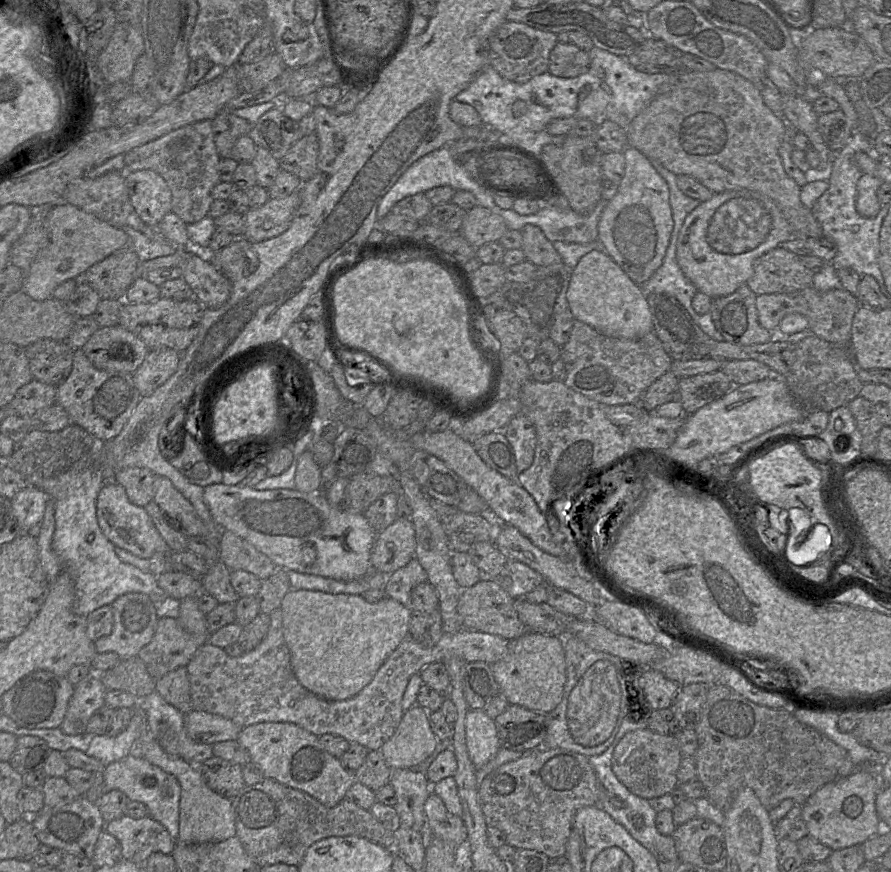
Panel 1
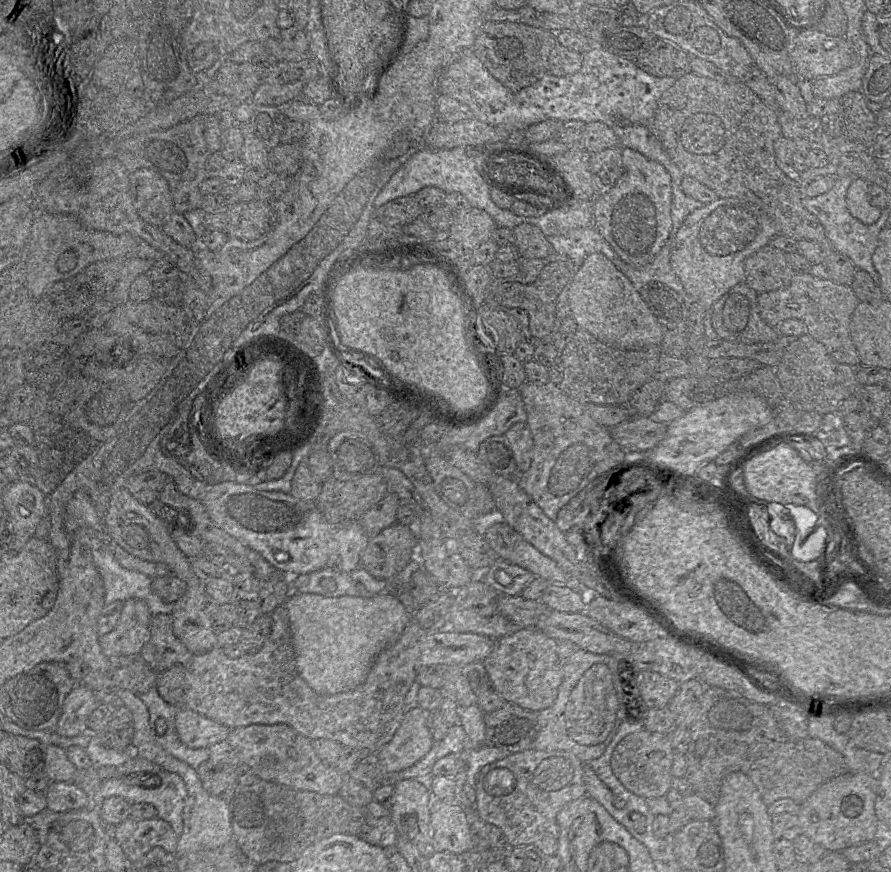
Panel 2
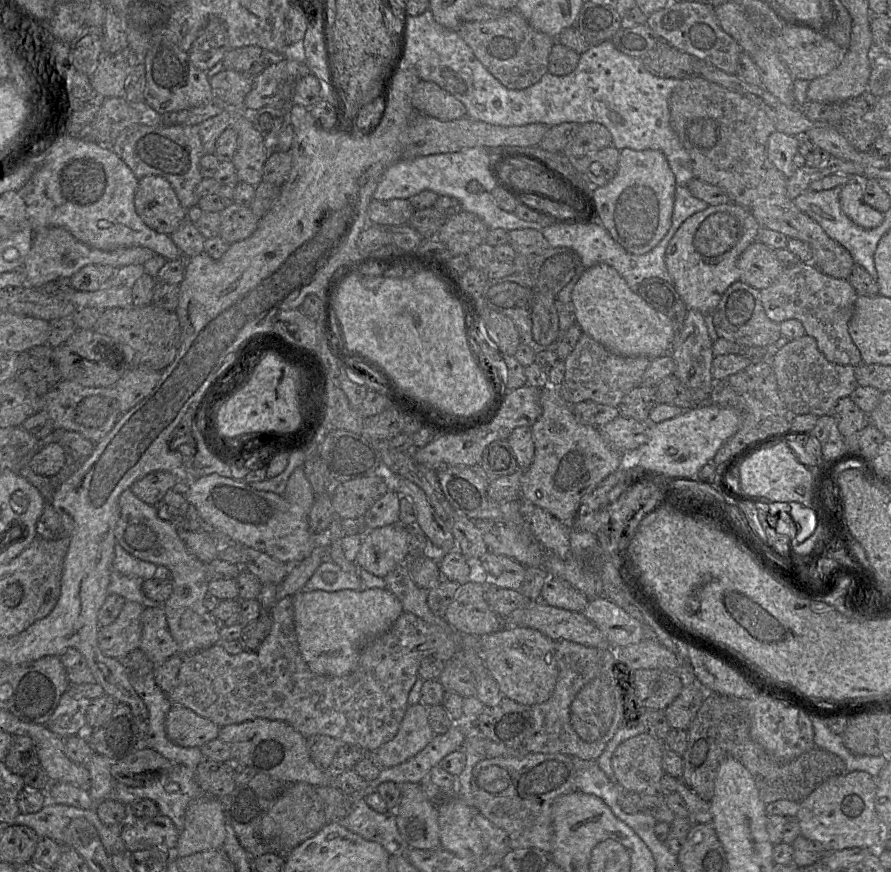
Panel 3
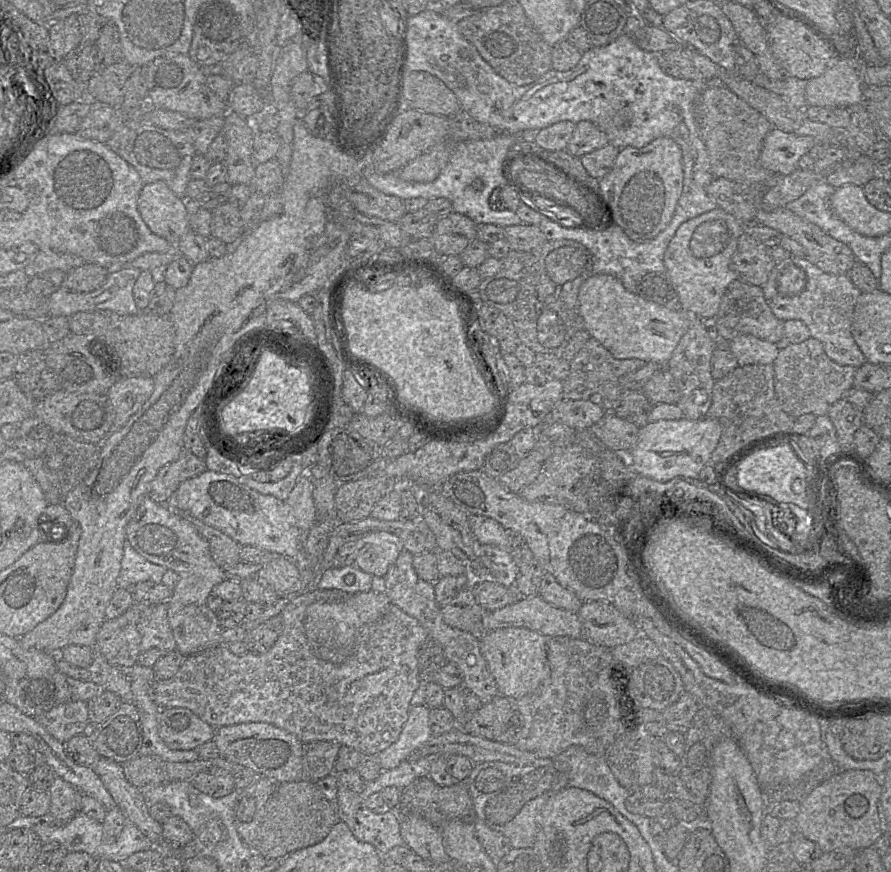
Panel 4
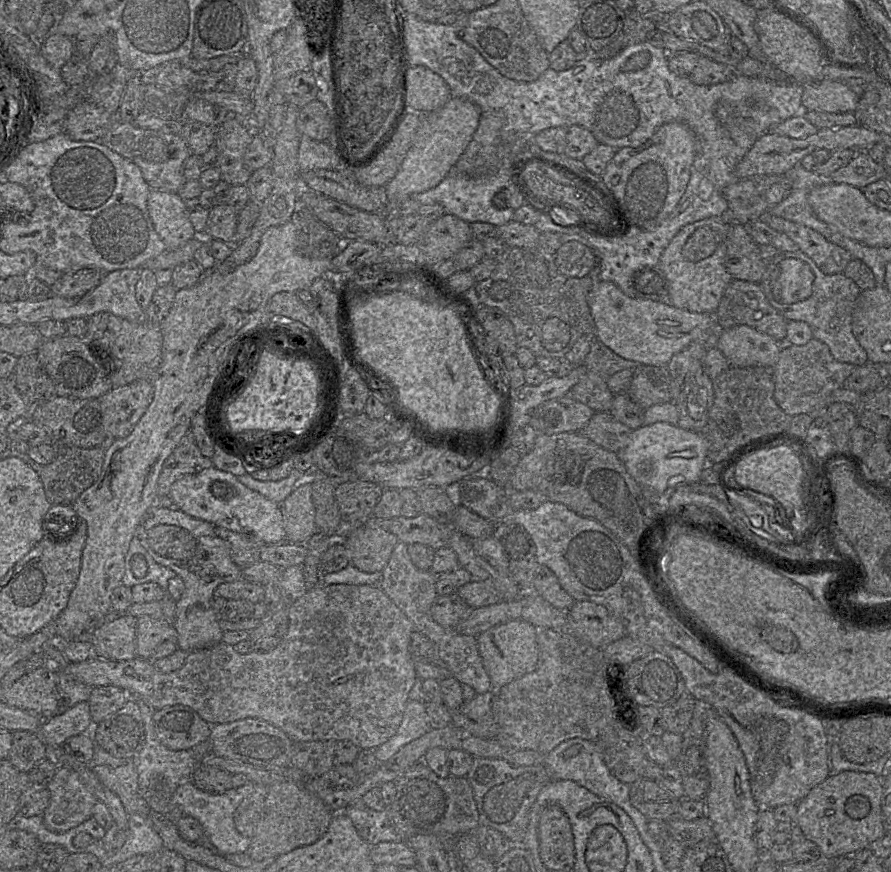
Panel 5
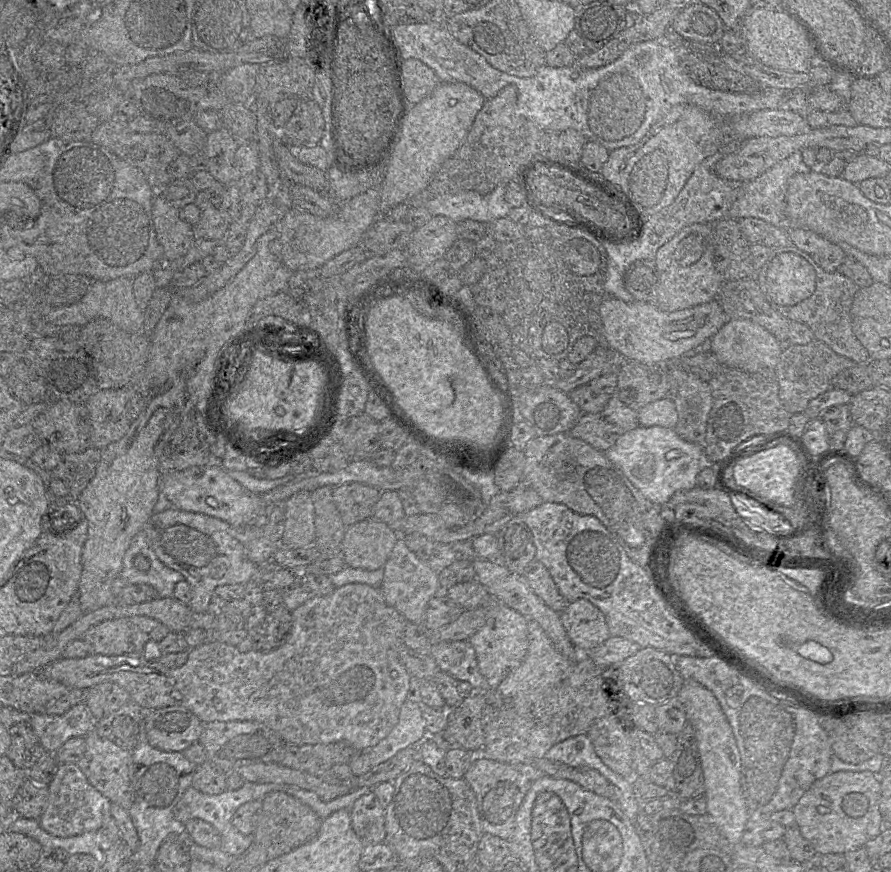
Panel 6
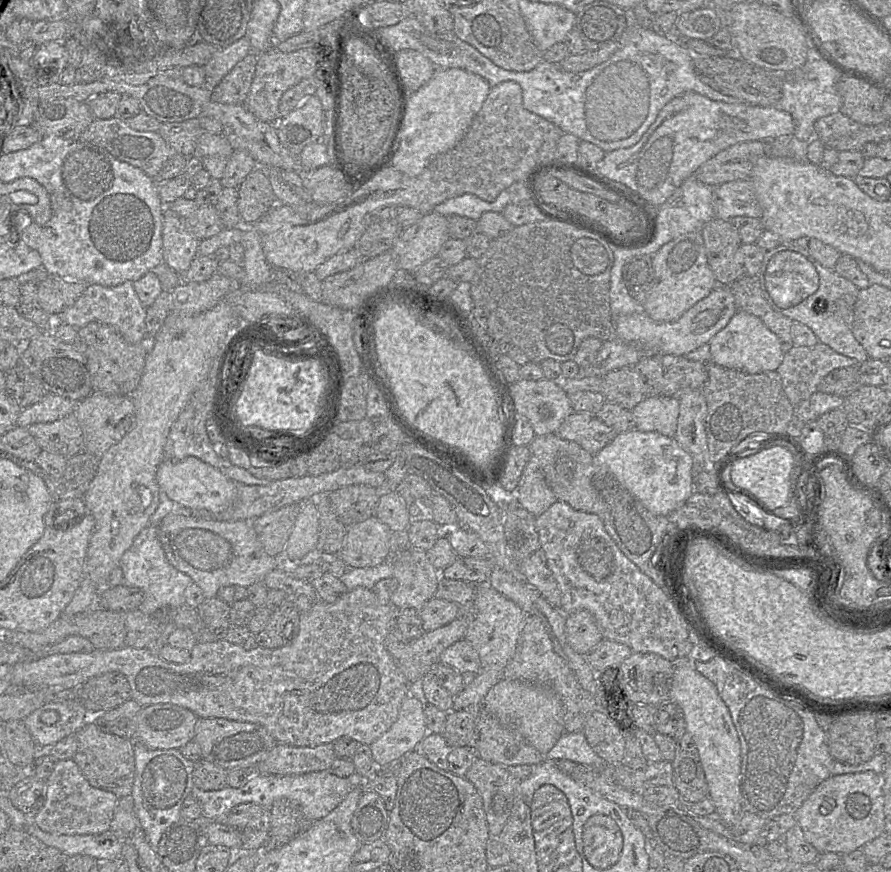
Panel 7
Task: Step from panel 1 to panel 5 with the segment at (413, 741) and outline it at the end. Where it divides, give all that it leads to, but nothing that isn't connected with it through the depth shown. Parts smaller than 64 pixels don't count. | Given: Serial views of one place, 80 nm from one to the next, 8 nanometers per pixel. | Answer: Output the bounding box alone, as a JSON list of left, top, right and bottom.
[373,700,429,764]

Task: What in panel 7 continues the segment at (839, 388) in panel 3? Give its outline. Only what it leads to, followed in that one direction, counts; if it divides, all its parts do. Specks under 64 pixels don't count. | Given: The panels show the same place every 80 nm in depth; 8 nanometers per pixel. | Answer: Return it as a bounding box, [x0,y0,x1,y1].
[776,342,858,415]

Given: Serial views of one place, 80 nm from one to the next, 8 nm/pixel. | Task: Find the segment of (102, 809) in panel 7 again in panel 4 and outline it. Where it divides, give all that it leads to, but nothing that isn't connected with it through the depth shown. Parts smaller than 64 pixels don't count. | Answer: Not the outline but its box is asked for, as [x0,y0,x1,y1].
[47,777,83,826]

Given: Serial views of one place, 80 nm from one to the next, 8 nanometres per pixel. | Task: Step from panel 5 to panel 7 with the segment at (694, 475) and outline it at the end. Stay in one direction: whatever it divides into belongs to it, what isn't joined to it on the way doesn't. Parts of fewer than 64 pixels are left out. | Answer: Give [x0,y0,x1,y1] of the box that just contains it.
[594,429,694,516]

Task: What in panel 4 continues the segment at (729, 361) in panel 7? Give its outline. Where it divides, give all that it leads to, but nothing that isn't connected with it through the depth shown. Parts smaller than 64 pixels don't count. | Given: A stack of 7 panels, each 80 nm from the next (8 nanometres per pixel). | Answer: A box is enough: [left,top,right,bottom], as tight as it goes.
[726,335,779,366]

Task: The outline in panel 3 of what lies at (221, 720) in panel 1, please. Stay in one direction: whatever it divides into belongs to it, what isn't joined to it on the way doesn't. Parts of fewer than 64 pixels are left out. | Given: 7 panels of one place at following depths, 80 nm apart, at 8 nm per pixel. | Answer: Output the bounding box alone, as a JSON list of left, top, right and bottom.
[165,705,220,747]

